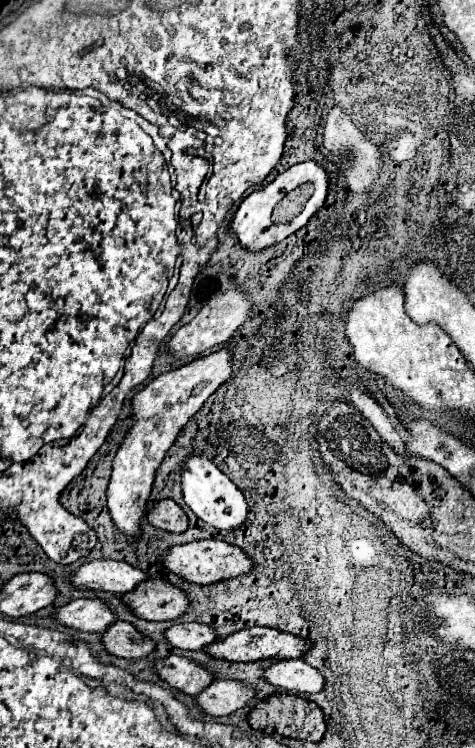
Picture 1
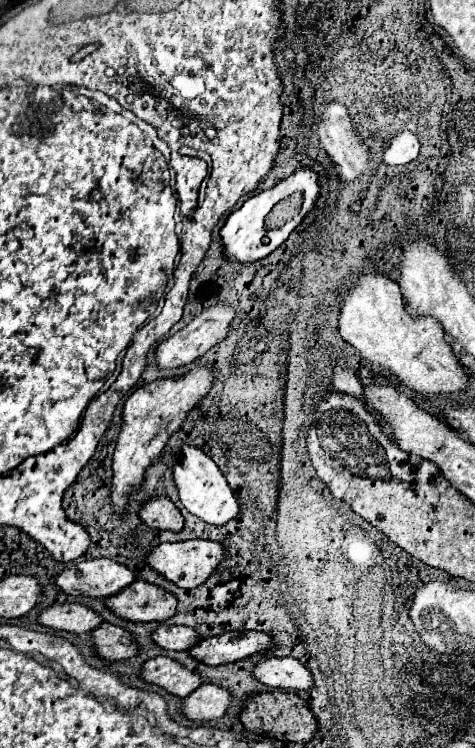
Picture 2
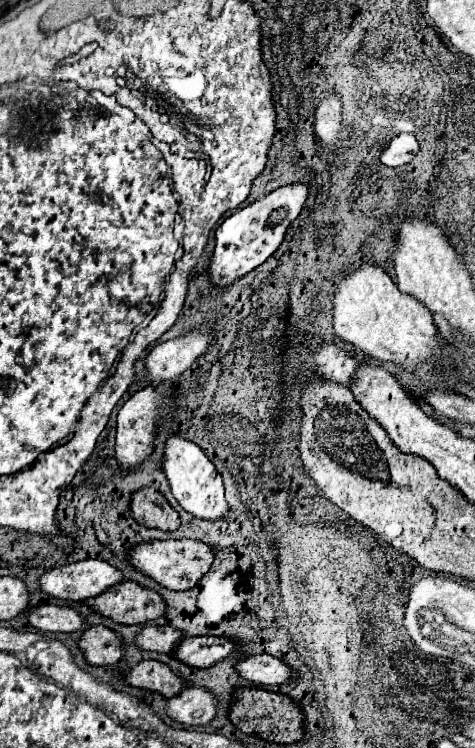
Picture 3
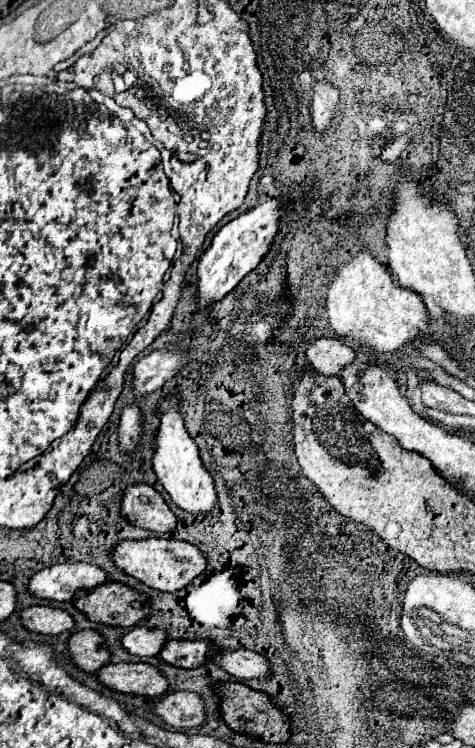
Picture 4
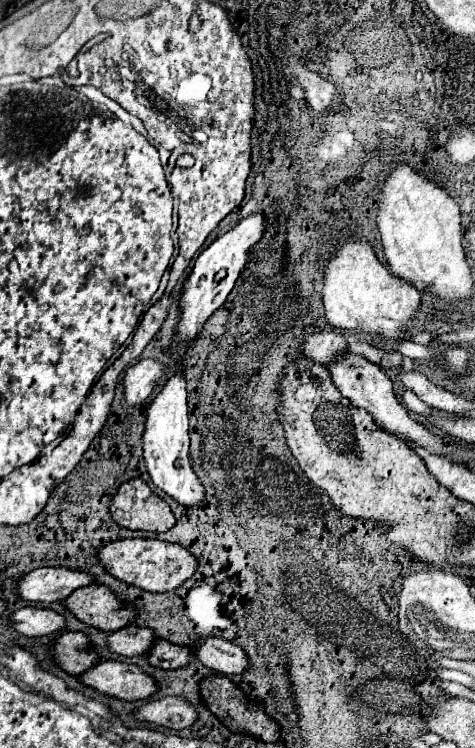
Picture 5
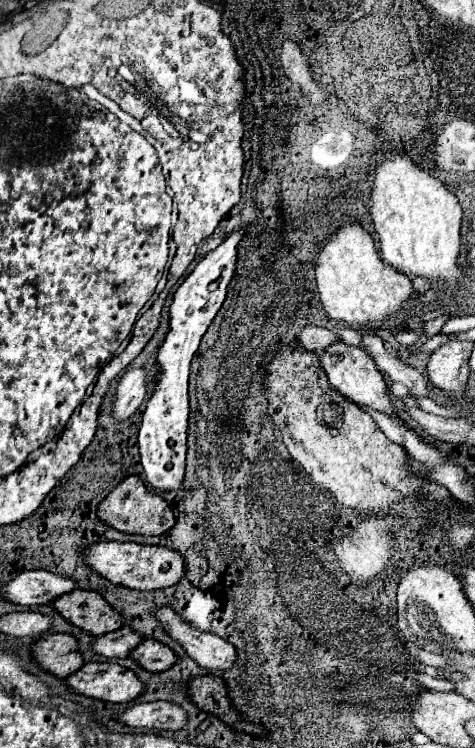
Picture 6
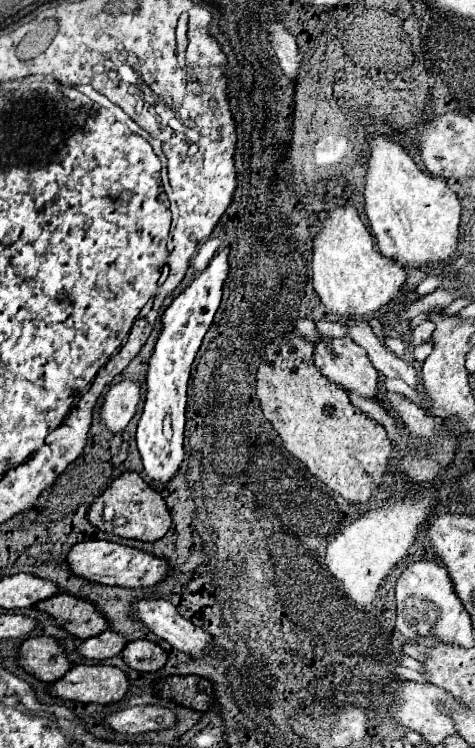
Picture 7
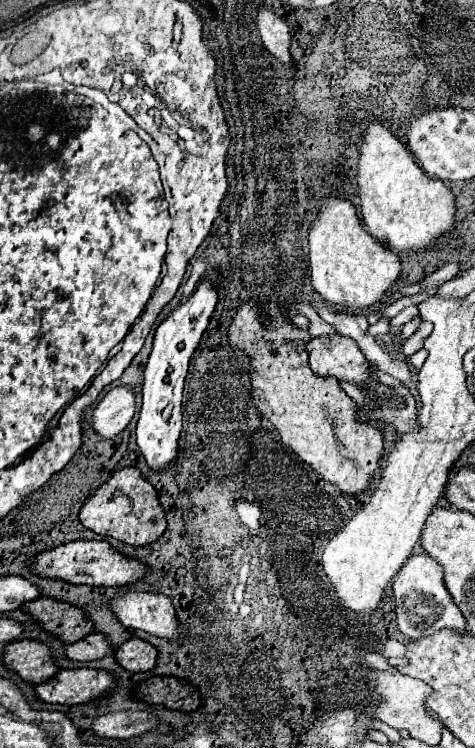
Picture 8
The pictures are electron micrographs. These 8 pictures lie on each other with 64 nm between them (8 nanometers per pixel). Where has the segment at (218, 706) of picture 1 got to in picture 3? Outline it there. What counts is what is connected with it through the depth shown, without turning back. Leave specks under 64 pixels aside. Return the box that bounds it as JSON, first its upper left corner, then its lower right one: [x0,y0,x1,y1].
[166,688,216,726]

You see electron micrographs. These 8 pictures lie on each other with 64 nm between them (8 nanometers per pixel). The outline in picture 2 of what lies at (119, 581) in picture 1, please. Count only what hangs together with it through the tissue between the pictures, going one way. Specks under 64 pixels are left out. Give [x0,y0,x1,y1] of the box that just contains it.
[54,558,136,598]

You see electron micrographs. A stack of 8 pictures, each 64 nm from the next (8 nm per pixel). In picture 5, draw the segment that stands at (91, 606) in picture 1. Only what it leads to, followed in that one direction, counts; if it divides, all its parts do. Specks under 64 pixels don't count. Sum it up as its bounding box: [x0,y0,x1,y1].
[10,606,66,636]

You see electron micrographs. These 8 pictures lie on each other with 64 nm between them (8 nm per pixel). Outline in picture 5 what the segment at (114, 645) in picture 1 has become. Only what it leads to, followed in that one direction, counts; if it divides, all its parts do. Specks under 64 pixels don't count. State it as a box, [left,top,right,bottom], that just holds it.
[52,632,98,674]

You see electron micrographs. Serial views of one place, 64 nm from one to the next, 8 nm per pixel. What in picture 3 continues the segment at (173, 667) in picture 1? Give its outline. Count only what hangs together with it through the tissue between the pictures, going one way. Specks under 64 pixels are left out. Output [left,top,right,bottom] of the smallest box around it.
[124,660,184,698]

